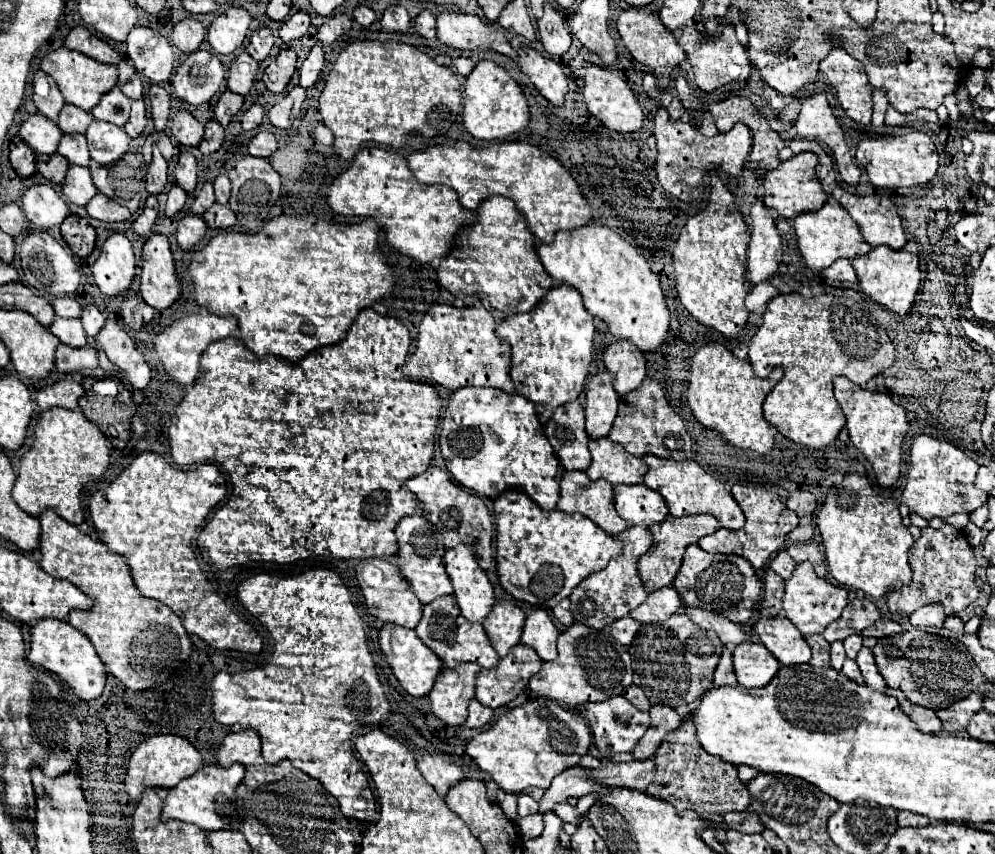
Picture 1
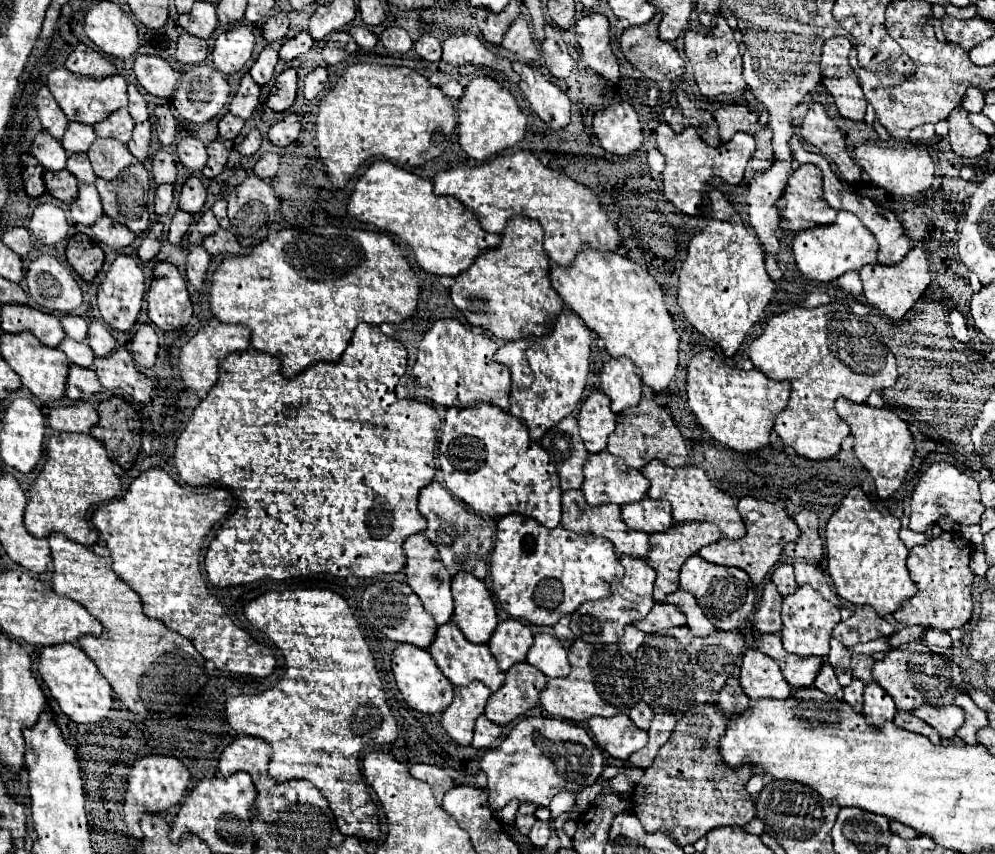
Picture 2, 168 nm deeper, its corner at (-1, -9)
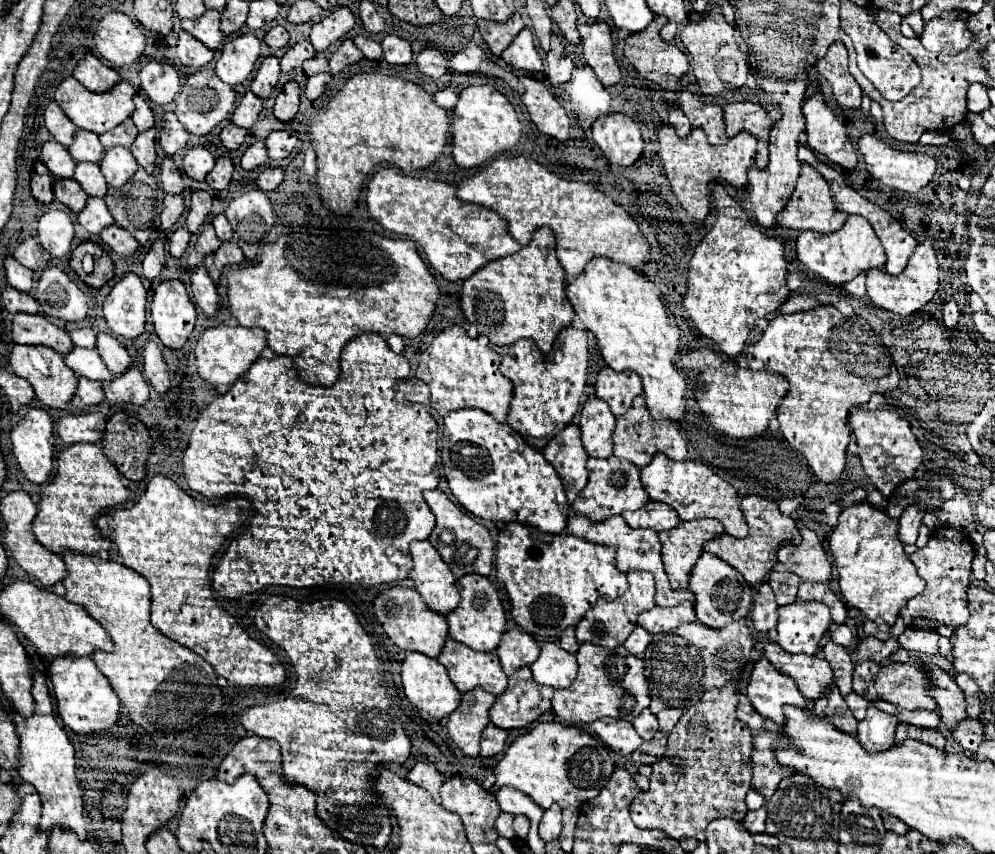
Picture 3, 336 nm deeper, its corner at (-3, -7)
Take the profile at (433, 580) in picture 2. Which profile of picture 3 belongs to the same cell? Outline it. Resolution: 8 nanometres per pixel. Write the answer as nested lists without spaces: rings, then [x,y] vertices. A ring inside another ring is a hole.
[[[429,541],[411,543],[413,583],[429,609],[447,615],[459,603],[455,577]]]

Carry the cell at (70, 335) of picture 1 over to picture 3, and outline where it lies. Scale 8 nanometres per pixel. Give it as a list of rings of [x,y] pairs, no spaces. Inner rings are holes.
[[[73,347],[73,351],[65,355],[65,363],[81,377],[87,377],[93,381],[107,381],[107,383],[113,379],[113,375],[105,367],[103,359],[99,357],[97,349]]]

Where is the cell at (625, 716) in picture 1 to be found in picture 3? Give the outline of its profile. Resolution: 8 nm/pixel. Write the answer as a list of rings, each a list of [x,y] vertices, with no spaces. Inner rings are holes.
[[[601,717],[591,725],[591,729],[611,751],[619,755],[631,755],[643,743],[633,725],[623,719]]]

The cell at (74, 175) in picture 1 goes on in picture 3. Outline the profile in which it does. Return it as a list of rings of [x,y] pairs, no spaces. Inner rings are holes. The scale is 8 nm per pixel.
[[[89,197],[87,207],[79,213],[79,223],[93,235],[99,235],[101,229],[113,225],[113,217],[105,207],[105,201],[99,197]]]

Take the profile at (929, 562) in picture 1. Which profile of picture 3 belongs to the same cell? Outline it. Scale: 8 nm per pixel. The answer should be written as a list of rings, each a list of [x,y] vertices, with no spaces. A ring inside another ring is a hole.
[[[939,527],[931,533],[927,545],[923,549],[917,549],[909,559],[917,567],[917,573],[921,579],[925,579],[925,591],[913,599],[909,599],[905,611],[901,611],[901,617],[907,625],[917,625],[921,629],[937,629],[941,625],[947,627],[959,627],[969,619],[967,609],[967,587],[971,577],[971,561],[975,557],[973,543],[967,535],[963,535],[959,529],[953,527]]]

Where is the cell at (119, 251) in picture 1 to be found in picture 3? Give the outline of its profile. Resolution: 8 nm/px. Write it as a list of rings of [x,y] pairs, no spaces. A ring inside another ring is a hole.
[[[135,273],[125,275],[107,295],[103,315],[115,335],[135,339],[145,329],[147,291]]]

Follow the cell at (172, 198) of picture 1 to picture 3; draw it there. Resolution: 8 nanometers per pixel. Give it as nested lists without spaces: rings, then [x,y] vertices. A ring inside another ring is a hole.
[[[185,227],[177,229],[177,231],[173,233],[171,241],[169,241],[169,253],[171,253],[173,257],[181,257],[181,255],[185,253],[187,245],[189,245],[189,239],[191,239],[191,235],[189,235],[189,231],[187,231]]]

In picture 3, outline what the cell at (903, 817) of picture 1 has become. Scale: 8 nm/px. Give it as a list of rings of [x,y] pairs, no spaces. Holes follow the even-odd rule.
[[[881,813],[881,819],[883,819],[883,825],[885,825],[889,831],[897,833],[897,835],[905,835],[905,833],[909,831],[909,827],[905,827],[905,823],[901,823],[899,819],[893,819],[893,815]]]

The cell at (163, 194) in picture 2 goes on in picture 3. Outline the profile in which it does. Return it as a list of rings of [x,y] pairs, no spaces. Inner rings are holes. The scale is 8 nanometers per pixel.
[[[167,195],[167,197],[163,199],[161,229],[163,229],[163,231],[169,231],[169,229],[179,221],[179,217],[183,215],[183,211],[185,211],[183,197],[181,197],[181,195]]]

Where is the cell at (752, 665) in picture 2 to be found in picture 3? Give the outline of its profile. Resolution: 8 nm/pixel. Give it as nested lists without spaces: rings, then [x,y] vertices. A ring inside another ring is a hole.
[[[765,657],[755,663],[747,685],[747,697],[759,715],[771,719],[779,727],[785,721],[783,705],[807,709],[807,699],[799,693],[795,681],[779,673]]]

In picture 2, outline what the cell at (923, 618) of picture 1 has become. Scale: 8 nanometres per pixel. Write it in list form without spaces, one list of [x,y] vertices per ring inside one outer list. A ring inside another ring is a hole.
[[[909,625],[909,627],[903,627],[901,631],[897,631],[895,635],[891,635],[891,647],[899,647],[899,645],[905,645],[905,643],[913,643],[913,641],[919,641],[923,637],[923,633],[927,631],[927,627],[921,627],[921,625]]]

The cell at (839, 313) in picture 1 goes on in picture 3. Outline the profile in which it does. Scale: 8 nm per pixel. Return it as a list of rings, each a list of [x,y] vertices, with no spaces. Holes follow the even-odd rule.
[[[821,305],[811,311],[777,315],[773,321],[769,321],[761,339],[753,347],[753,357],[763,361],[769,371],[783,375],[791,385],[789,393],[777,407],[783,437],[793,445],[793,449],[797,449],[807,459],[809,467],[823,483],[839,481],[845,469],[845,453],[851,435],[847,425],[847,415],[851,407],[867,403],[873,393],[887,393],[899,385],[897,367],[881,337],[859,315],[845,317],[833,305]]]

